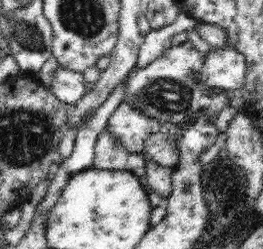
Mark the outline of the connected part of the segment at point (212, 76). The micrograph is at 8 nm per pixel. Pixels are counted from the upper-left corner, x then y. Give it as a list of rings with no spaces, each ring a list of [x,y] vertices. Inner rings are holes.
[[[214,49],[205,56],[201,75],[204,89],[243,90],[247,85],[245,57],[236,49]]]

